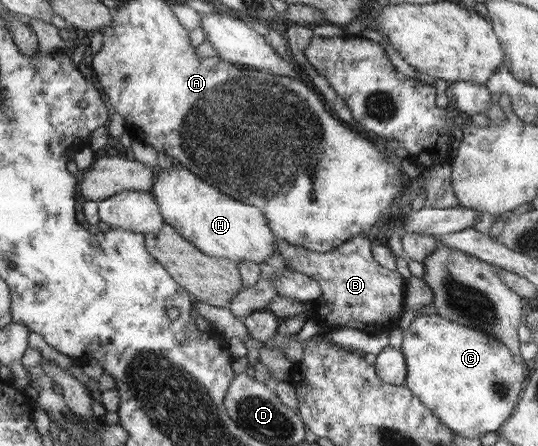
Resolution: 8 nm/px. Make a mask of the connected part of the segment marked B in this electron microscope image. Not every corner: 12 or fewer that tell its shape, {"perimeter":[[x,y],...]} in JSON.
{"perimeter":[[358,235],[331,252],[278,241],[322,288],[323,328],[397,329],[405,280]]}

